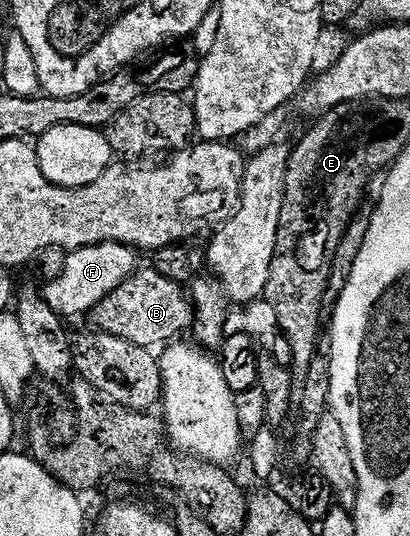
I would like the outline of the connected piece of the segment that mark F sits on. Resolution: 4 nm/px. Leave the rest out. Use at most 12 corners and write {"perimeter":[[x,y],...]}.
{"perimeter":[[74,249],[42,298],[61,318],[90,313],[136,271],[136,249]]}

